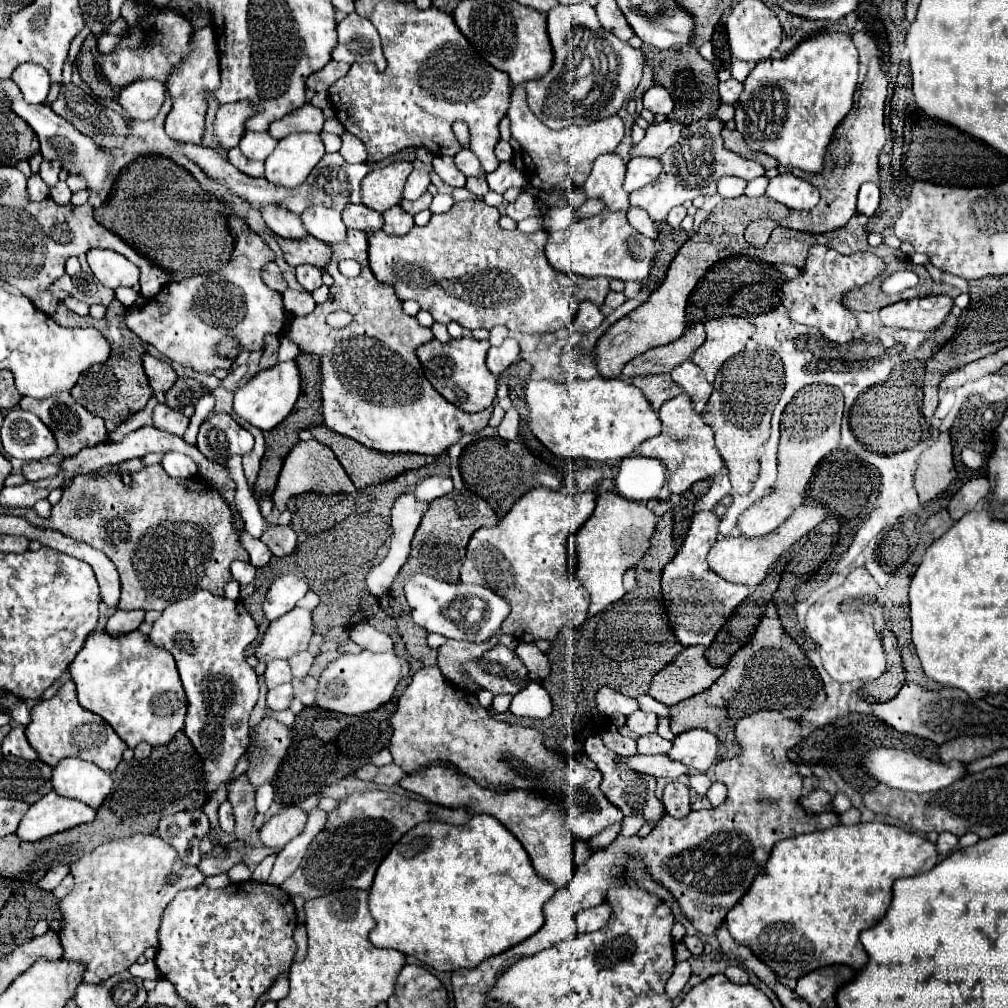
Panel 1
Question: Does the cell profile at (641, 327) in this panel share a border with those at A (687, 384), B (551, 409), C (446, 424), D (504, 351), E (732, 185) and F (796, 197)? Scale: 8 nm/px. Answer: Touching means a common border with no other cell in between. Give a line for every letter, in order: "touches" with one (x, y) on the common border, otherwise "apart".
A: apart
B: touches (608, 377)
C: apart
D: apart
E: touches (728, 197)
F: touches (778, 201)

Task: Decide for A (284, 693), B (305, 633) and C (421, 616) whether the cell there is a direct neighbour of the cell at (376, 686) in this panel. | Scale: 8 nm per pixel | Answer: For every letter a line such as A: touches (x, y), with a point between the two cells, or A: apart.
A: apart
B: apart
C: apart

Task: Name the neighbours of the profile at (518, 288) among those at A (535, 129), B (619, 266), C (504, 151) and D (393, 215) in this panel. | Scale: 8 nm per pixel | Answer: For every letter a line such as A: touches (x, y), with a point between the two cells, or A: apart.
A: apart
B: touches (563, 271)
C: apart
D: touches (397, 235)

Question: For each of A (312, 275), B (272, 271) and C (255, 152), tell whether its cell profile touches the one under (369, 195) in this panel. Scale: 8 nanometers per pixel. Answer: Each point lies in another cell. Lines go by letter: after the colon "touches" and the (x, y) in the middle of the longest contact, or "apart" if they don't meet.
A: apart
B: apart
C: apart

